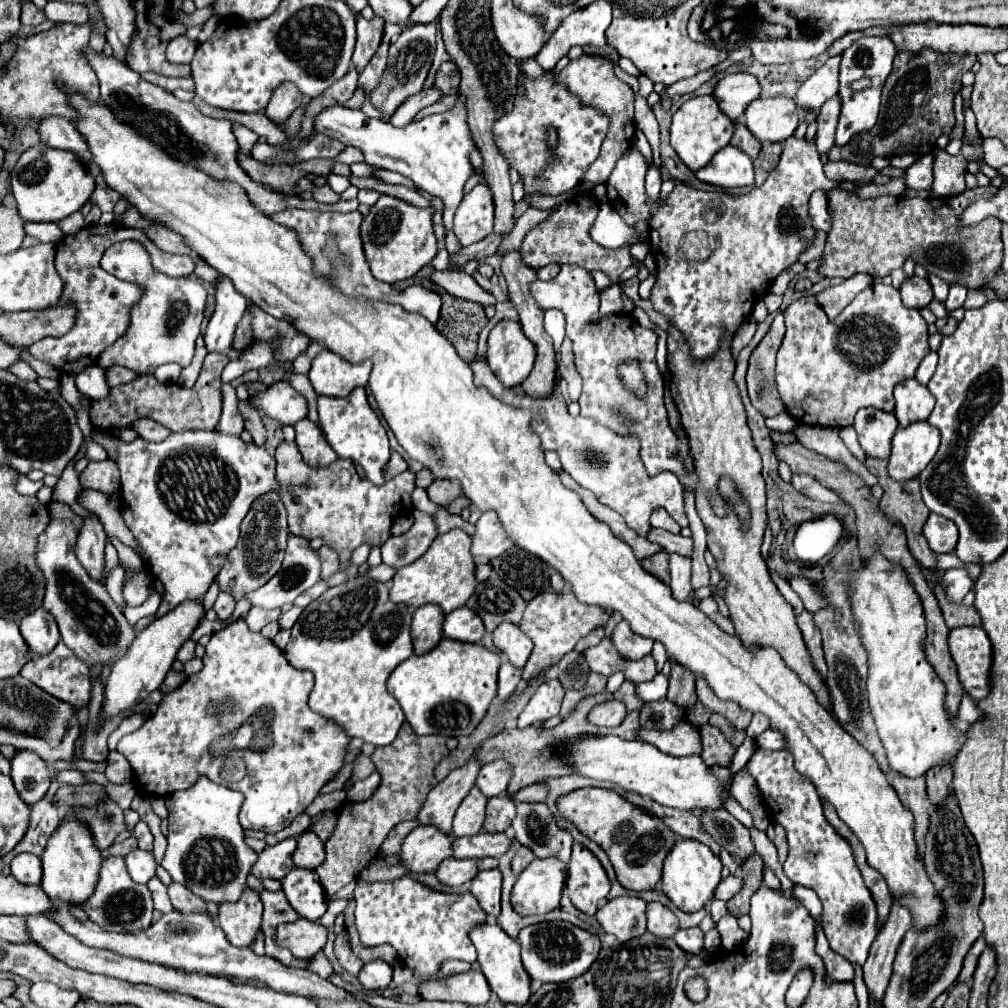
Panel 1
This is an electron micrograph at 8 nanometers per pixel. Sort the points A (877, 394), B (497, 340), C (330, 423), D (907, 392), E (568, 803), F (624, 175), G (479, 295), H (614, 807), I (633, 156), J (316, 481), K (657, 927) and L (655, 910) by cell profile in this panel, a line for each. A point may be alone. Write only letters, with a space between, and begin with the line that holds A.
A
B
C
D
E H
F I
G
J
K L

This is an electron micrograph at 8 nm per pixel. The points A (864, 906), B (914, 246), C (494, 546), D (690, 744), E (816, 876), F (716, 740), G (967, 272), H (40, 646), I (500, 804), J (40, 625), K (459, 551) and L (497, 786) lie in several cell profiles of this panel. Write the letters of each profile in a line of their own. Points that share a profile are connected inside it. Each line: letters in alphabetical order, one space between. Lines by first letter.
A E
B G
C
D
F
H J
I
K
L

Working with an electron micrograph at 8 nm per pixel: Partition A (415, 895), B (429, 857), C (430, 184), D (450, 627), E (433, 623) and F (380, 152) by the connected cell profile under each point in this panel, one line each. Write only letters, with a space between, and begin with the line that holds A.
A
B
C F
D
E

